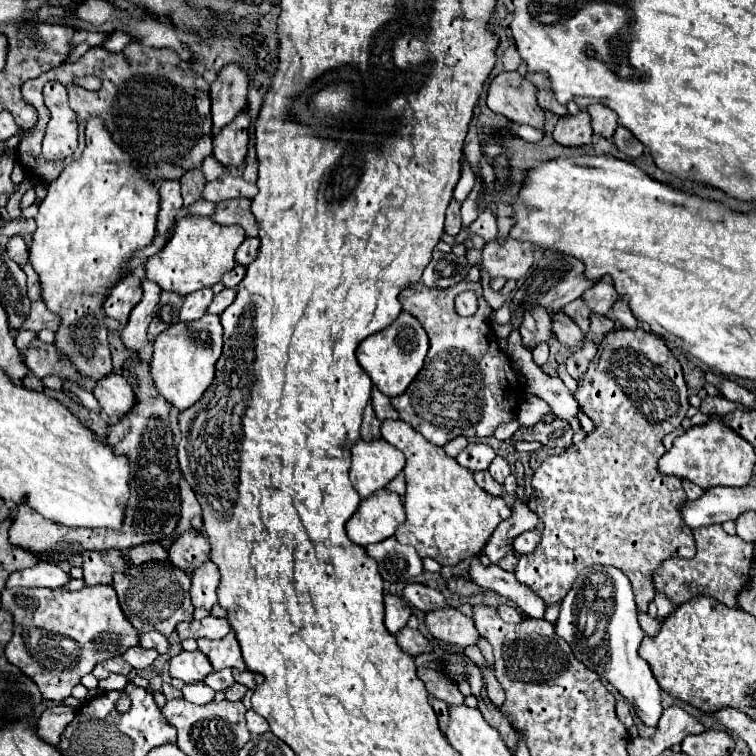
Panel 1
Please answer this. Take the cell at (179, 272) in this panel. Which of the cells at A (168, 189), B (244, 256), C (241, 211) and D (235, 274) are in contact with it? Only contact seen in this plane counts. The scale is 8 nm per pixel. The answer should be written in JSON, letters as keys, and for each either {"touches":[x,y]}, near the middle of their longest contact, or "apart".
{"A":{"touches":[175,220]},"B":{"touches":[236,249]},"C":{"touches":[229,225]},"D":{"touches":[228,271]}}

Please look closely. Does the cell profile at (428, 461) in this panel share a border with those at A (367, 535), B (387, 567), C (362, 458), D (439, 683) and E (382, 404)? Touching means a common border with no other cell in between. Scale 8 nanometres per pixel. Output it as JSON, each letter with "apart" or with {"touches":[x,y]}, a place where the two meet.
{"A":{"touches":[405,515]},"B":{"touches":[408,545]},"C":{"touches":[397,449]},"D":"apart","E":{"touches":[390,418]}}

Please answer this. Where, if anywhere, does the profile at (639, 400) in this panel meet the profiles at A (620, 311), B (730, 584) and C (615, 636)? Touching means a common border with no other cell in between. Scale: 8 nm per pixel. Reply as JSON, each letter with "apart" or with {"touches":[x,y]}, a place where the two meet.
{"A":{"touches":[626,327]},"B":{"touches":[672,557]},"C":{"touches":[631,586]}}

